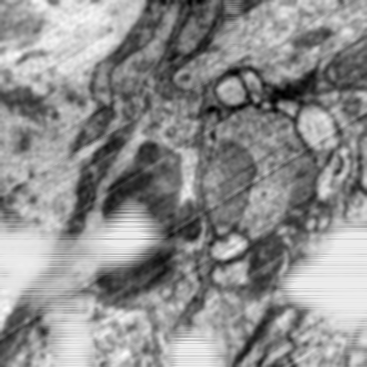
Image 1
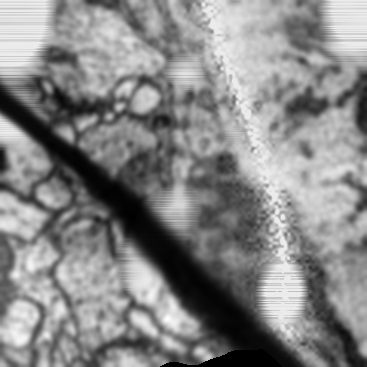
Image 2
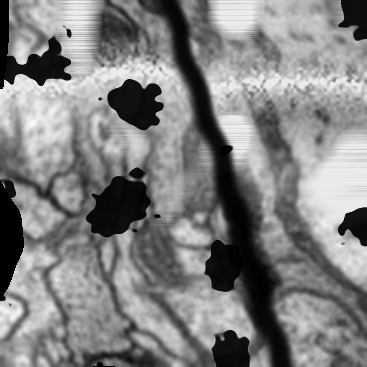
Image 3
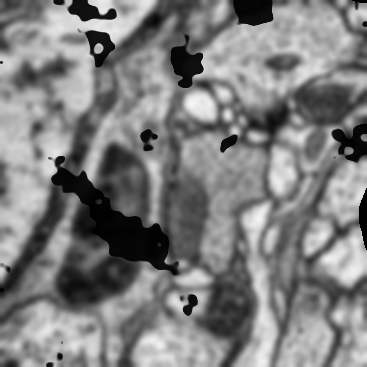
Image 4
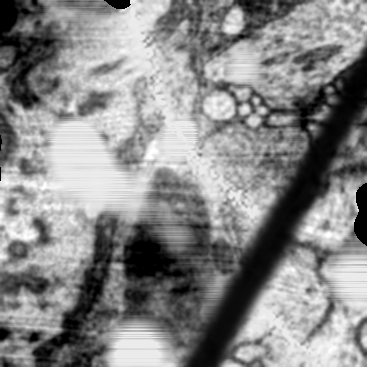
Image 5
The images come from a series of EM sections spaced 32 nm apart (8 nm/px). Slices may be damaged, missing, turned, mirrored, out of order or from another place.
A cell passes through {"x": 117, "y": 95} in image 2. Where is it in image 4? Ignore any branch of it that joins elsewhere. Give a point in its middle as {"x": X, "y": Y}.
{"x": 224, "y": 94}

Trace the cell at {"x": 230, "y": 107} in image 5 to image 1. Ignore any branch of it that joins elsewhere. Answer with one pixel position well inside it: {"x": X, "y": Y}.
{"x": 230, "y": 91}

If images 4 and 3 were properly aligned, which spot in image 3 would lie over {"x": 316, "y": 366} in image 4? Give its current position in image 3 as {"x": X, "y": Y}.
{"x": 64, "y": 301}

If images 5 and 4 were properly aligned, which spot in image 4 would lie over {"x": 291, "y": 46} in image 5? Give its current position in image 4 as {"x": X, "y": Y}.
{"x": 263, "y": 45}

